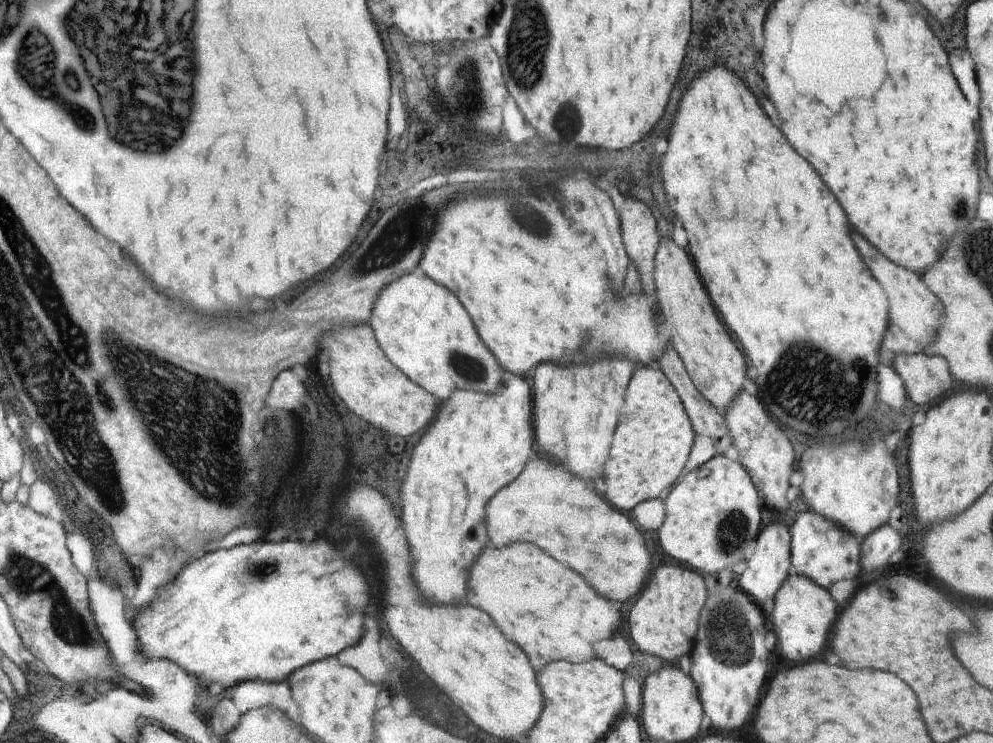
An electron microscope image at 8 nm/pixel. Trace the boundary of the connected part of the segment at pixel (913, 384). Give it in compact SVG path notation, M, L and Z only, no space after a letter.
M896 353L893 367L903 380L908 398L916 406L934 402L935 397L940 398L954 385L947 362L940 355Z

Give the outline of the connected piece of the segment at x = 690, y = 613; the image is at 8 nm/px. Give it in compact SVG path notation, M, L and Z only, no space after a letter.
M664 564L652 569L648 586L640 592L640 598L634 598L628 613L628 628L636 646L650 657L658 656L667 664L677 664L678 658L693 648L708 591L704 578L694 569L680 564Z

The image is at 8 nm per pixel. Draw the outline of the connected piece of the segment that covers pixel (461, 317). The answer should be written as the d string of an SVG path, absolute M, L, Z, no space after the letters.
M416 267L409 273L395 278L386 285L375 300L368 324L374 331L377 343L388 357L412 382L419 384L425 391L435 394L444 402L458 389L492 394L503 381L504 369L498 359L488 350L486 343L479 337L475 323L459 297L448 287L437 283Z

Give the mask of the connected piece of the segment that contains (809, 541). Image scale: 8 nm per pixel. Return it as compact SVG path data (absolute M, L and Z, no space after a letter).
M812 509L797 514L792 524L791 574L806 575L821 587L830 589L835 582L852 580L860 572L860 542L847 530Z

